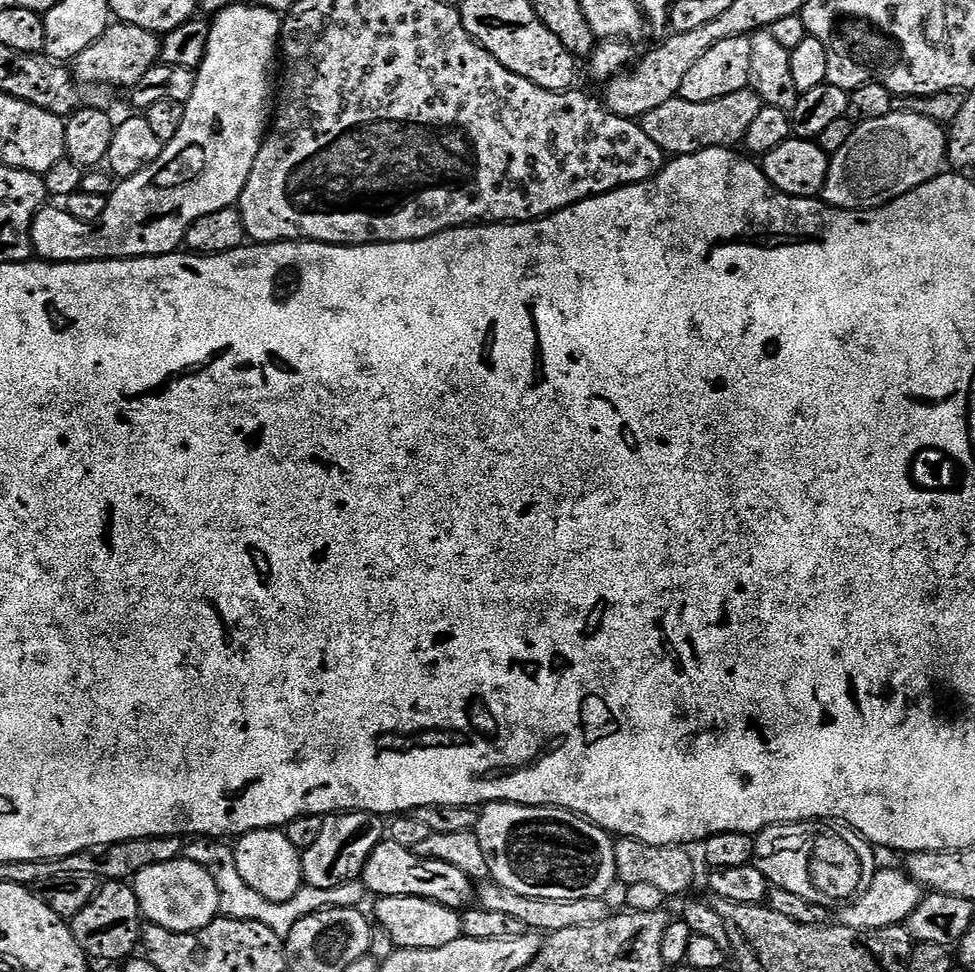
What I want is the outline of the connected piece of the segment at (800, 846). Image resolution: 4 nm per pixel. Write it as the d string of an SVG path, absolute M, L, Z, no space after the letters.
M805 820L802 824L771 824L756 836L754 863L772 888L788 890L810 903L831 909L865 892L878 870L877 853L859 832L836 822Z

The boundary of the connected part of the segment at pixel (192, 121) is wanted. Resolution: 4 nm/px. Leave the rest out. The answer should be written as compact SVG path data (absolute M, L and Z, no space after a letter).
M254 2L229 3L211 17L210 42L206 46L206 58L195 69L194 94L184 105L182 126L174 138L166 141L162 154L146 170L134 174L128 180L120 180L113 187L108 205L93 224L70 218L63 207L49 207L48 256L57 264L82 264L85 260L139 260L142 256L166 256L184 243L186 230L202 214L214 214L214 210L231 208L239 201L242 190L254 170L254 158L270 127L270 109L274 104L274 76L272 63L277 63L280 47L281 13L273 8L263 8Z

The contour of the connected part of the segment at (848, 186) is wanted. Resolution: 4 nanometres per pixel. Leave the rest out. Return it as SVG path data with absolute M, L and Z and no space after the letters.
M893 110L886 114L886 118L856 124L850 138L846 138L846 146L831 153L822 199L831 208L845 208L851 212L865 208L880 208L883 204L894 202L910 194L910 190L941 175L943 168L940 167L945 167L947 154L948 138L941 125L935 124L930 118L924 118L922 114Z

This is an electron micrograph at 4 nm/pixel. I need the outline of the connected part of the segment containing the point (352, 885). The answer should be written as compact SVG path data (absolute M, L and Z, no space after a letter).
M196 838L185 845L182 854L185 859L206 868L215 878L219 892L220 913L227 919L256 921L266 925L269 931L278 934L281 938L286 938L298 921L312 913L321 912L326 908L360 908L363 905L364 896L366 897L363 879L351 880L349 884L332 887L330 890L318 890L317 887L305 885L294 898L284 903L270 901L245 884L237 870L235 849L230 844L229 846L226 844L229 843L216 838Z

